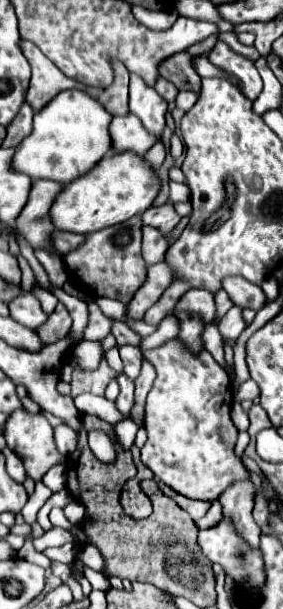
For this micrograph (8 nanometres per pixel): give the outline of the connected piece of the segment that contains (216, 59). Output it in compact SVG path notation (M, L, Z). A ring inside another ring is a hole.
M216 43L216 47L210 51L210 59L208 59L214 67L226 71L228 75L236 77L238 81L238 89L240 93L254 101L260 91L262 91L262 79L254 67L254 61L234 53L226 43Z

